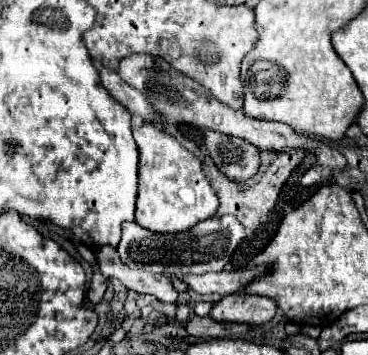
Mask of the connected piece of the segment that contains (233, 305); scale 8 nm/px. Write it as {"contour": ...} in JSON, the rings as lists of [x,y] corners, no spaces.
{"contour":[[[234,292],[222,296],[210,312],[210,318],[216,322],[244,322],[244,324],[262,324],[272,320],[276,312],[276,302],[264,296],[250,296],[246,292]]]}

